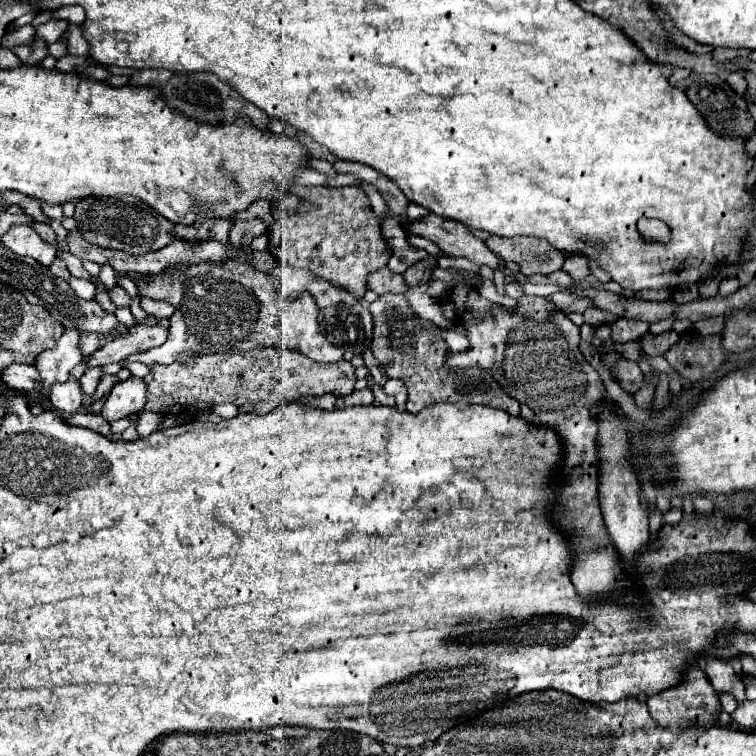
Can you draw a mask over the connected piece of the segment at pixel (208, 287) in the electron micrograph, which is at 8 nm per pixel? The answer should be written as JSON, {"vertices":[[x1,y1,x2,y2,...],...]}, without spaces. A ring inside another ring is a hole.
{"vertices":[[198,263,190,267,172,267,156,275,150,283,136,283,140,295,168,301,176,307,170,323,168,341,152,351,130,359,144,365,170,365,172,361,190,361,196,353,218,351,250,351,254,347,288,347,318,363,336,363,344,349,336,347,322,333,318,321,318,305,314,299,296,297,280,301,276,297,276,277,256,271,250,263],[182,303,182,305,180,305]]}

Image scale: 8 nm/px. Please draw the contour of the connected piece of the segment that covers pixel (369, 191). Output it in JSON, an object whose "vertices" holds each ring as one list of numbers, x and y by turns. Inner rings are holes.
{"vertices":[[363,182,359,187,368,195,370,204,372,205,372,209,376,216,383,218,387,210,387,205,379,191,373,185,366,182]]}

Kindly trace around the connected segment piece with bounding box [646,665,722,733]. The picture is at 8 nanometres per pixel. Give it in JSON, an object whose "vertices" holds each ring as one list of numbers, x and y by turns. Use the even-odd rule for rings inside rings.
{"vertices":[[692,665,688,669,686,679,680,685,672,687,672,689,666,689,666,691,654,695,654,697,650,697,646,701,646,705,648,705,650,715,654,717,654,721,660,723,660,725,664,725,666,729,670,729,674,733,676,733,676,729,686,729,688,725,696,725,698,729,708,729,708,727,716,725,718,715,722,711,718,693,714,691,714,687,710,685,706,673,698,665]]}

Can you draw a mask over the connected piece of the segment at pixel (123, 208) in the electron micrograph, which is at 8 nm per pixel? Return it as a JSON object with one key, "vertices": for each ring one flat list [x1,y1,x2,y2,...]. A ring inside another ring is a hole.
{"vertices":[[86,197,76,203,74,219,88,243,104,249,120,249,128,255,144,255,172,243,174,225,136,197]]}

